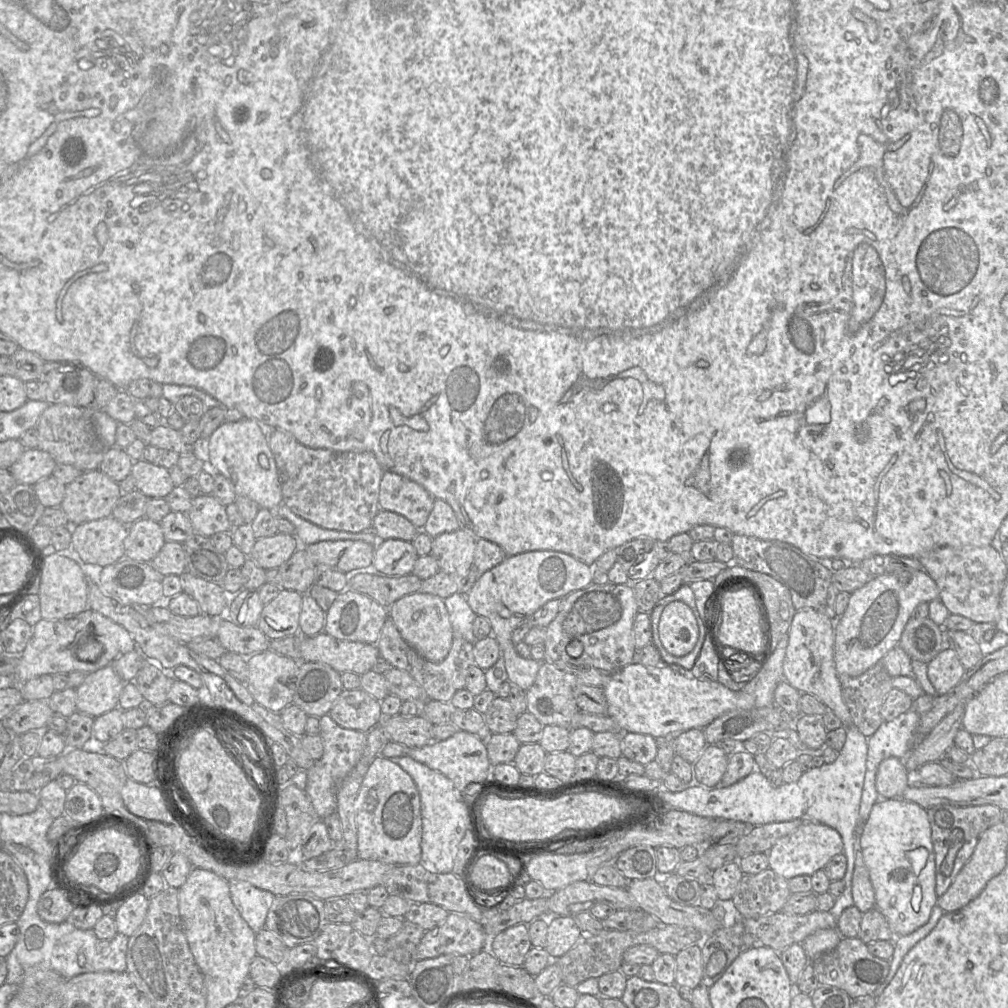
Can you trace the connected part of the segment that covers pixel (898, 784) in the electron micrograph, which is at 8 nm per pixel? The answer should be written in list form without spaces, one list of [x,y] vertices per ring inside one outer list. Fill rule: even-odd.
[[[888,757],[882,760],[876,773],[876,790],[879,798],[902,798],[908,786],[909,771],[904,765],[904,760]]]

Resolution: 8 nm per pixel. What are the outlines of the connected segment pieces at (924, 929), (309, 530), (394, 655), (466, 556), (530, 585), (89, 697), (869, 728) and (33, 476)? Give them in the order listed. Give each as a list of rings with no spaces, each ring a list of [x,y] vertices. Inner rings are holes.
[[[935,904],[927,923],[908,935],[894,939],[894,952],[891,959],[889,960],[889,973],[884,982],[876,989],[875,993],[873,994],[876,998],[881,995],[884,989],[891,982],[904,956],[913,946],[915,946],[920,940],[925,938],[935,928],[939,919],[944,913],[945,912],[940,908],[940,906]]]
[[[284,503],[276,510],[276,516],[287,519],[295,528],[295,537],[301,546],[327,540],[362,540],[373,546],[380,541],[376,535],[329,530],[307,521],[293,513]]]
[[[390,617],[384,622],[375,645],[379,650],[380,658],[390,663],[394,668],[408,672],[423,688],[429,700],[450,702],[458,690],[465,688],[469,669],[472,665],[476,665],[473,653],[474,643],[459,636],[453,636],[451,649],[443,661],[434,663],[424,659],[403,640]]]
[[[460,527],[434,537],[430,555],[437,561],[439,571],[465,577],[474,562],[477,540],[469,529]]]
[[[551,550],[528,551],[508,556],[498,565],[483,573],[466,595],[475,614],[486,617],[492,626],[504,656],[508,681],[524,691],[533,685],[540,663],[521,657],[512,642],[512,632],[537,609],[552,599],[563,598],[593,583],[593,567],[573,556]]]
[[[111,665],[88,673],[76,688],[77,711],[95,718],[117,708],[125,683]]]
[[[878,662],[857,677],[841,675],[842,697],[849,709],[853,724],[869,738],[884,721],[880,709],[893,688],[893,678],[882,662]]]
[[[33,448],[25,449],[8,470],[16,483],[35,485],[40,480],[51,476],[56,464],[48,452]]]

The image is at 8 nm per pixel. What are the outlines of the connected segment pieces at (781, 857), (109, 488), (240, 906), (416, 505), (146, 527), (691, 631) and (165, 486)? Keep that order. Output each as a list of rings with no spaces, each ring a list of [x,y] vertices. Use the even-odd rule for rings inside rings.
[[[808,822],[776,841],[768,851],[769,868],[787,880],[800,875],[812,876],[843,850],[842,837],[837,830],[822,823]]]
[[[96,469],[82,473],[66,486],[60,507],[69,525],[77,526],[111,516],[121,496],[119,483]]]
[[[230,881],[229,883],[234,906],[252,930],[255,933],[259,932],[265,927],[266,917],[275,895],[246,881]]]
[[[384,470],[380,482],[379,507],[407,518],[422,530],[433,508],[435,498],[420,484]]]
[[[144,517],[128,527],[125,557],[151,562],[165,543],[160,524]]]
[[[682,601],[663,605],[659,636],[664,648],[675,656],[690,653],[699,638],[699,627],[691,608]]]
[[[144,459],[134,462],[131,476],[134,478],[136,490],[150,499],[165,498],[175,487],[169,469]]]

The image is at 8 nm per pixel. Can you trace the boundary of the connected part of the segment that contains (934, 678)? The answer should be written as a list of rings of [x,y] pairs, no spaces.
[[[945,648],[928,663],[928,678],[937,696],[950,692],[963,678],[966,670],[953,648]]]

